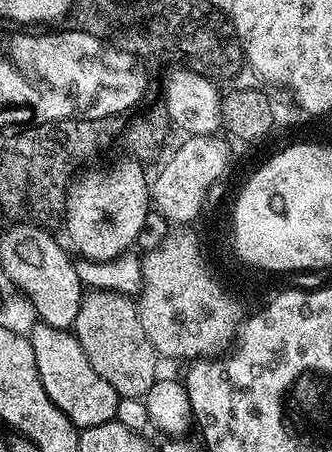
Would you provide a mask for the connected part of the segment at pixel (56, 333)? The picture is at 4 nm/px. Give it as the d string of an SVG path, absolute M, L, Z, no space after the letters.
M37 320L35 324L27 338L30 347L34 347L34 363L38 363L38 375L42 379L42 387L46 387L46 395L50 395L52 402L76 424L79 430L117 420L116 408L122 404L122 398L114 391L114 387L110 387L110 383L106 383L106 379L102 379L102 375L98 375L98 371L94 371L94 367L90 367L90 359L86 359L86 351L82 351L82 343L78 343L75 332L52 327L46 321Z

